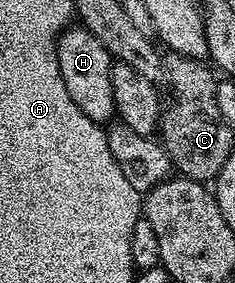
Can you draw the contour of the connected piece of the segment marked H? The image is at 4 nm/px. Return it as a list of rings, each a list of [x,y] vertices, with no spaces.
[[[71,25],[58,39],[58,64],[64,89],[68,89],[68,97],[76,101],[80,113],[84,113],[84,117],[92,117],[92,121],[97,123],[109,124],[116,115],[110,72],[112,52],[104,49],[104,45],[100,45],[100,41],[96,41],[96,37],[92,37],[92,33],[85,27]]]

